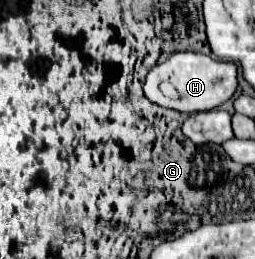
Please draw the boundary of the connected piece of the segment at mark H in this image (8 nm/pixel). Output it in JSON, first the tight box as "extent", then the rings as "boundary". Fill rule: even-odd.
{"extent":[143,55,237,113],"boundary":[[[207,55],[205,61],[165,61],[153,67],[153,73],[147,75],[143,89],[145,95],[161,107],[183,113],[207,111],[233,97],[237,89],[237,67],[233,61],[209,61]]]}

